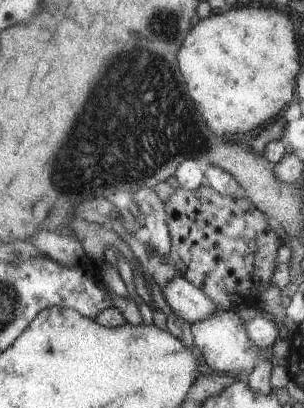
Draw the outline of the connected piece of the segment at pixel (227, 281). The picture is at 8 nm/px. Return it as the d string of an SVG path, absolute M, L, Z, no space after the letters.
M206 185L195 190L177 187L164 202L164 208L171 244L166 260L173 265L176 274L199 288L215 304L217 310L235 313L239 306L253 304L253 294L257 288L263 290L271 284L279 242L273 230L267 226L265 218L261 216L261 211L249 200L223 196Z

